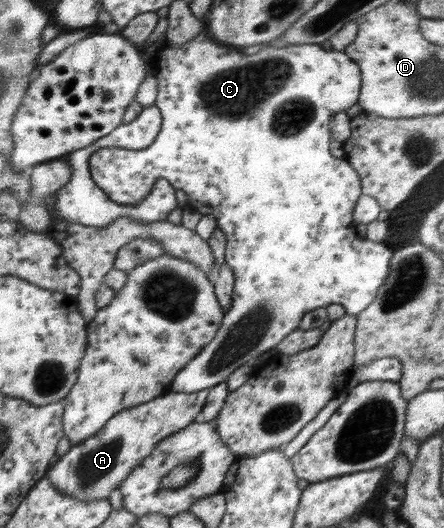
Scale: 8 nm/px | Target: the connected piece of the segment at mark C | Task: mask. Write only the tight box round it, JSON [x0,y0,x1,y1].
[89,29,392,393]

